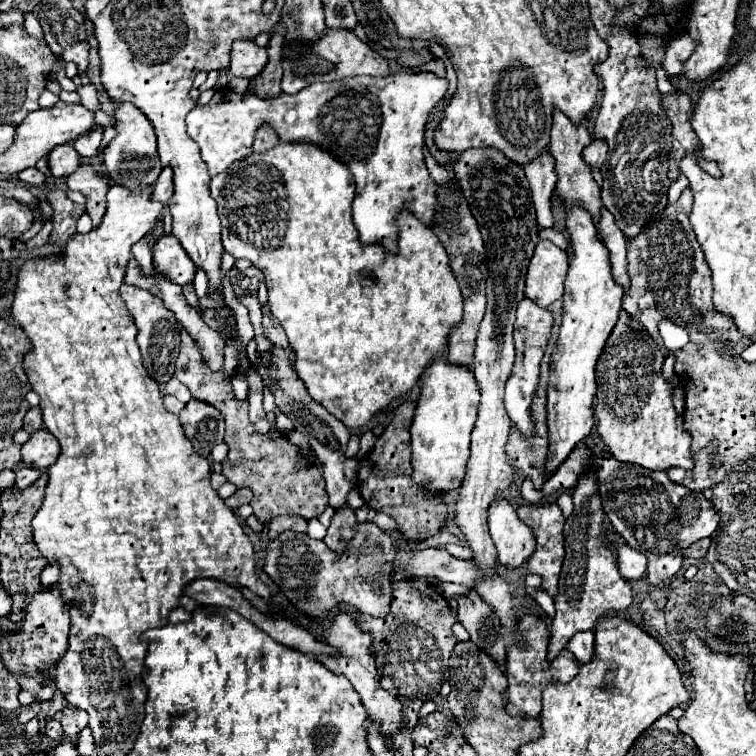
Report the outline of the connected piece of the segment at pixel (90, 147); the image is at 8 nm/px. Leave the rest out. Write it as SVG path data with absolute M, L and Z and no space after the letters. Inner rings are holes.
M93 129L93 131L85 133L83 137L75 139L73 147L75 147L75 151L77 151L81 157L85 157L85 159L95 157L95 155L97 155L97 151L99 151L101 137L103 137L103 135L101 135L101 131L99 131L99 129Z

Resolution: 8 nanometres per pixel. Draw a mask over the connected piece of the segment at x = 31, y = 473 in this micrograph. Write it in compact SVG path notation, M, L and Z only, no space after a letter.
M21 467L21 469L17 469L17 481L15 483L23 489L23 487L33 485L39 477L41 477L41 471L31 469L31 467Z

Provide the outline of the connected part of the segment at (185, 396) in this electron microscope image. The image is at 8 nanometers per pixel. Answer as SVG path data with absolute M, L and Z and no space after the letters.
M173 377L173 379L165 385L165 393L175 395L181 403L189 403L189 401L191 401L191 393L189 393L189 389L187 389L177 377Z

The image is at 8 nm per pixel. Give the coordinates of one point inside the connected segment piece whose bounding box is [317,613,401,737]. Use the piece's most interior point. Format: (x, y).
(359, 666)

